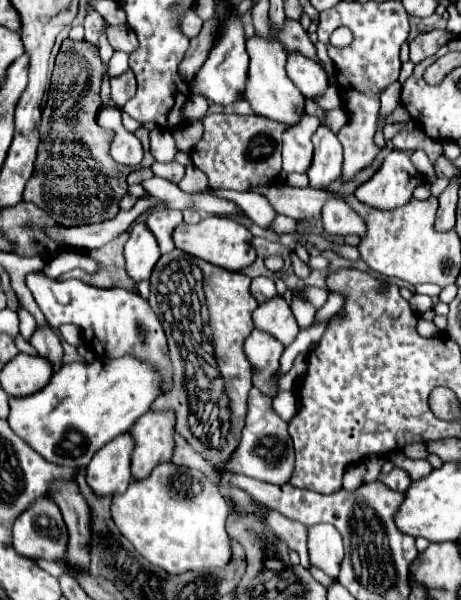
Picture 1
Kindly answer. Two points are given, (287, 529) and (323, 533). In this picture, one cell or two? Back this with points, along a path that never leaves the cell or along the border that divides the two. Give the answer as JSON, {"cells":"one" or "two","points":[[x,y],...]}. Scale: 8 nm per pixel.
{"cells":"two","points":[[308,527],[307,546],[308,555],[312,566]]}

